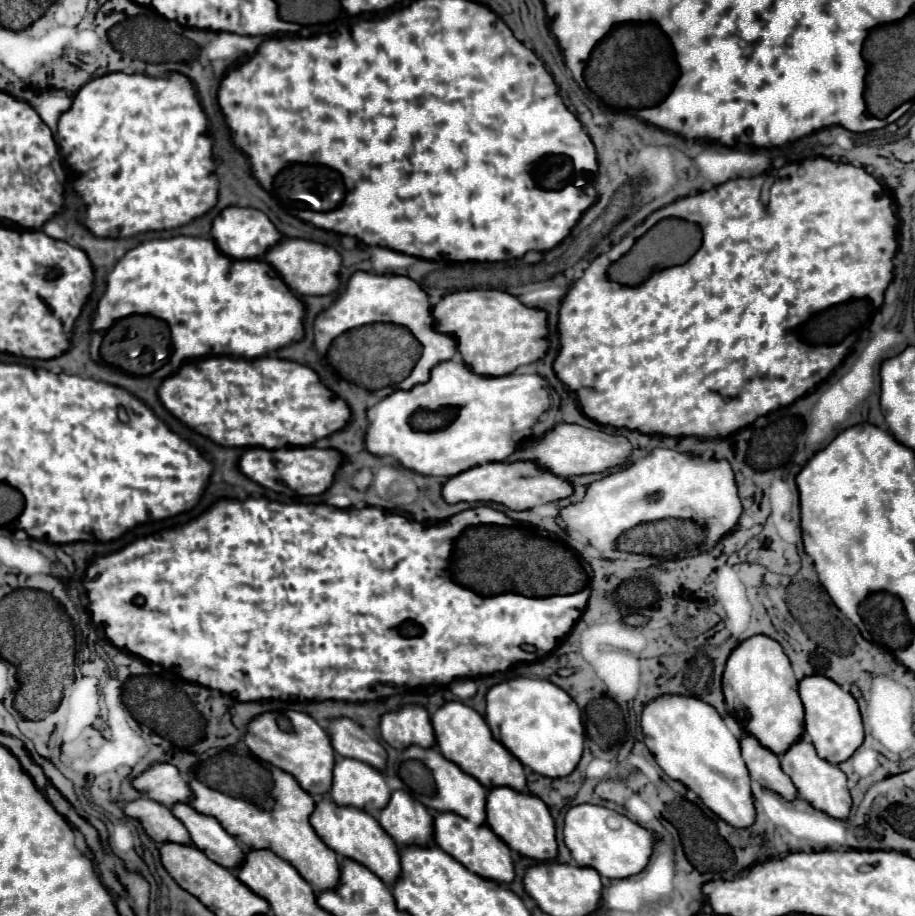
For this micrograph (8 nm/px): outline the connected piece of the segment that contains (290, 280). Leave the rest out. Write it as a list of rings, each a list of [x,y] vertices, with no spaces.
[[[285,238],[267,250],[263,260],[269,262],[281,274],[283,282],[299,296],[323,296],[337,290],[339,286],[341,256],[329,246],[299,238]]]

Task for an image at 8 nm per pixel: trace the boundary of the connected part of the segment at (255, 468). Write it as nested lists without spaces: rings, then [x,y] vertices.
[[[249,448],[239,460],[239,470],[251,478],[253,482],[285,494],[285,496],[313,496],[323,494],[331,482],[335,468],[339,466],[341,456],[331,448],[279,448],[279,450],[265,450],[265,448]]]

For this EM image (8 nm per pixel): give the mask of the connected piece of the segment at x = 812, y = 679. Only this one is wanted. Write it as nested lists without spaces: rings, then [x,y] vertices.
[[[805,676],[799,682],[799,696],[805,706],[805,736],[815,744],[817,754],[831,764],[847,760],[863,742],[863,722],[857,700],[827,676]]]

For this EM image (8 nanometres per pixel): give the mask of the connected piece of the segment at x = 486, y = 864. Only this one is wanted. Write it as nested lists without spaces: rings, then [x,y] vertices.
[[[439,812],[433,818],[433,842],[449,856],[459,860],[467,870],[487,880],[495,880],[499,884],[509,884],[513,880],[511,850],[507,844],[503,844],[503,840],[499,840],[499,836],[495,836],[495,832],[491,832],[491,828],[487,828],[487,824],[475,826],[455,812]]]

